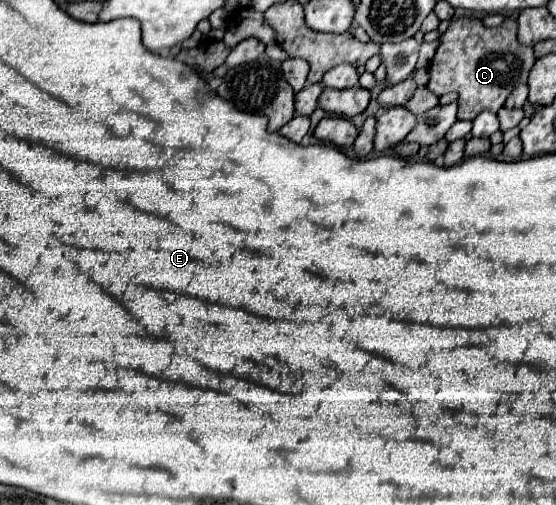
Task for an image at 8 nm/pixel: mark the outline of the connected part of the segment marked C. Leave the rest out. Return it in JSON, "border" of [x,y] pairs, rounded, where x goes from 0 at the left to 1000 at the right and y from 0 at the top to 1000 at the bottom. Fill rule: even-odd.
{"border":[[[829,34],[815,38],[808,57],[793,69],[790,93],[775,121],[775,156],[768,172],[786,188],[818,180],[826,188],[826,236],[851,240],[865,220],[897,220],[919,180],[948,164],[951,141],[959,137],[962,109],[959,93],[944,93],[930,81],[930,42],[912,38],[905,50],[879,57],[865,38]],[[959,113],[959,117],[955,117]]]}

